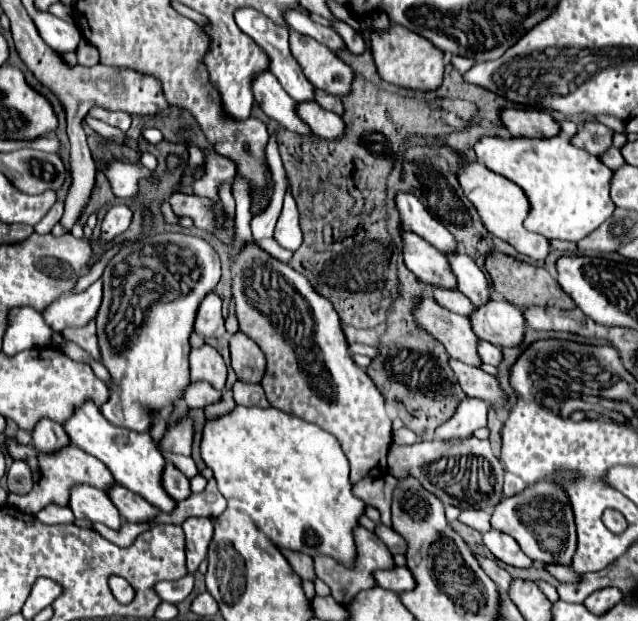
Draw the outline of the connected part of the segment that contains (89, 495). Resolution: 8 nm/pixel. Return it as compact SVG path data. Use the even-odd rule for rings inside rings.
M74 485L70 489L68 507L76 515L76 519L98 521L110 529L120 529L122 525L120 513L112 505L108 495L102 489L94 489L92 485Z

